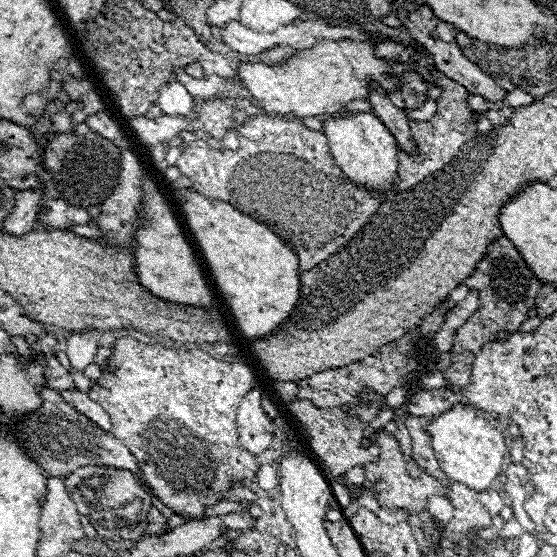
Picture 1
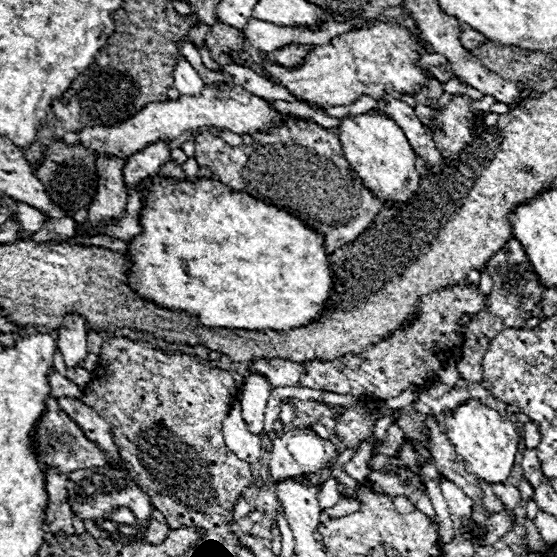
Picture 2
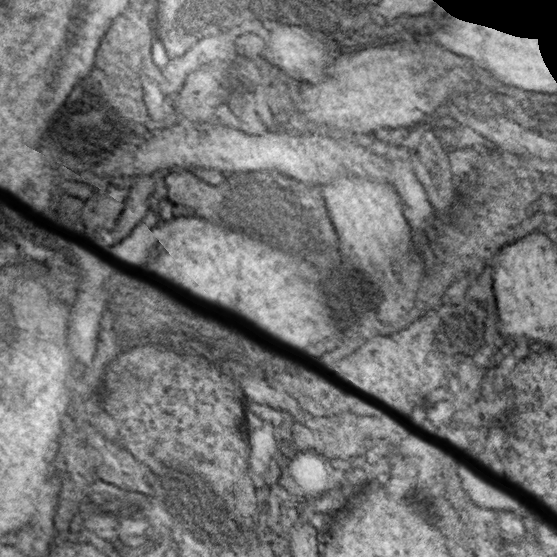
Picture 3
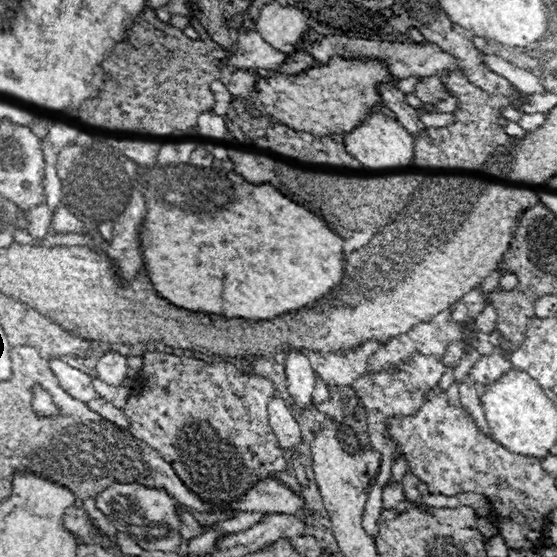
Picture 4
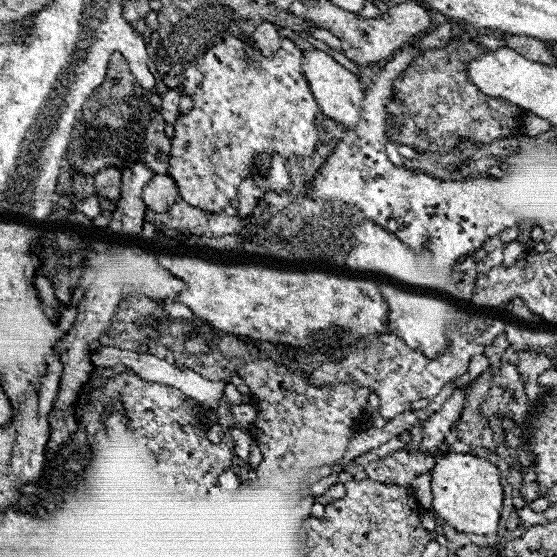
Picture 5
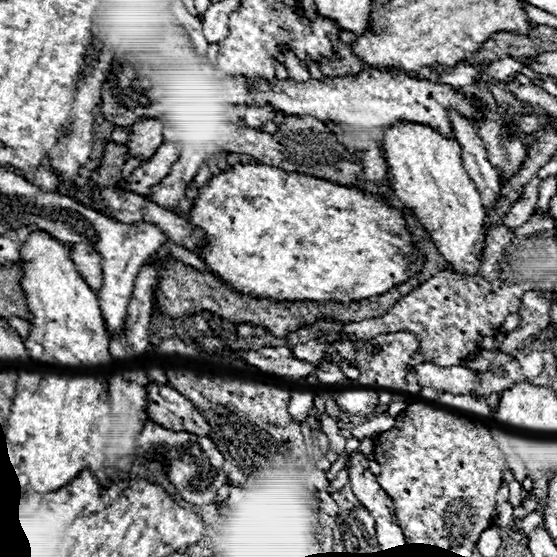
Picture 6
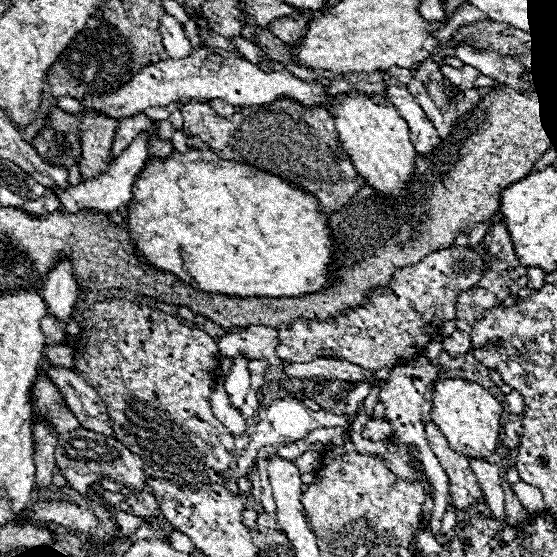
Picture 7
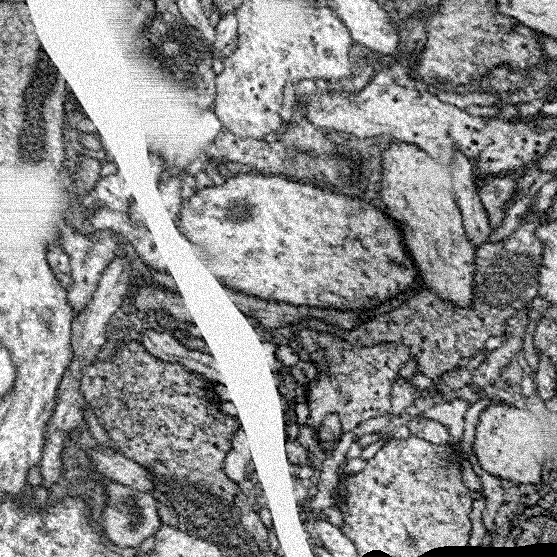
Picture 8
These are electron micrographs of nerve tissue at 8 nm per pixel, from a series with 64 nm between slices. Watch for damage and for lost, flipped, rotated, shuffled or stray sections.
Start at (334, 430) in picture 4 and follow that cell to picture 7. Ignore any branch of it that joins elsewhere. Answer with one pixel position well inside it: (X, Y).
(286, 480)

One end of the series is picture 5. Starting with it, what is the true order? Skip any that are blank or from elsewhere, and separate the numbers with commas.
5, 8, 6, 3, 7, 2, 1, 4

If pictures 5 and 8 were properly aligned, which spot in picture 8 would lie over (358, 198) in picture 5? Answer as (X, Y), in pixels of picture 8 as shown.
(401, 124)

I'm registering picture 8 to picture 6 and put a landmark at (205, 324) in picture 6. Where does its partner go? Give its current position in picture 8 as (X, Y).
(156, 327)

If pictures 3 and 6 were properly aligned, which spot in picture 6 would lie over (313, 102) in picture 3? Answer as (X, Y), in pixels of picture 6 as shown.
(353, 49)

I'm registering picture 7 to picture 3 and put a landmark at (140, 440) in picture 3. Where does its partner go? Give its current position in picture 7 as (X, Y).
(118, 389)

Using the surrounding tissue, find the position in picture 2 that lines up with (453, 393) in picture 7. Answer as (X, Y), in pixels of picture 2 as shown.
(470, 419)

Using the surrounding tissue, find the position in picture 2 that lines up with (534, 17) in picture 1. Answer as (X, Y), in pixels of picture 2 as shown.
(538, 14)

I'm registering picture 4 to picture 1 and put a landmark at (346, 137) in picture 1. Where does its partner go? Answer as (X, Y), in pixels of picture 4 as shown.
(376, 150)

